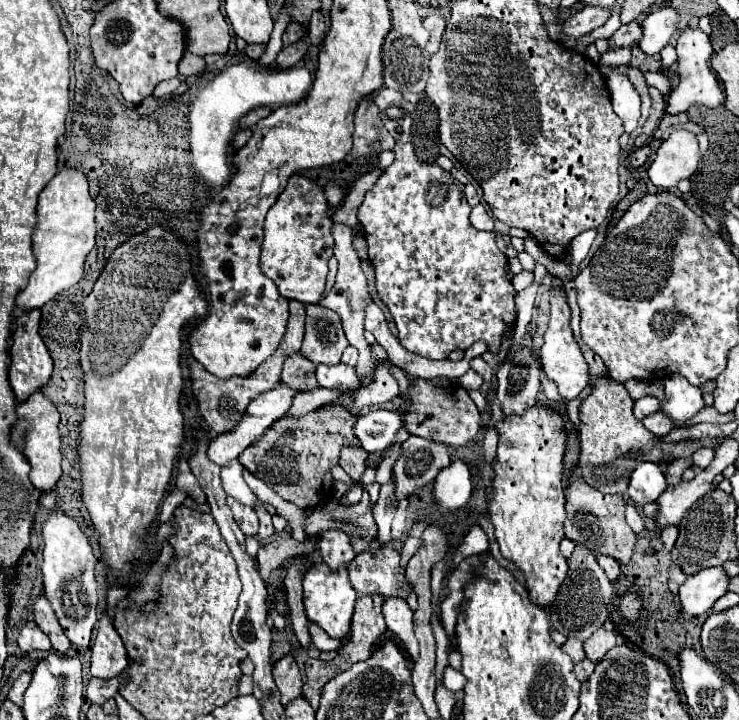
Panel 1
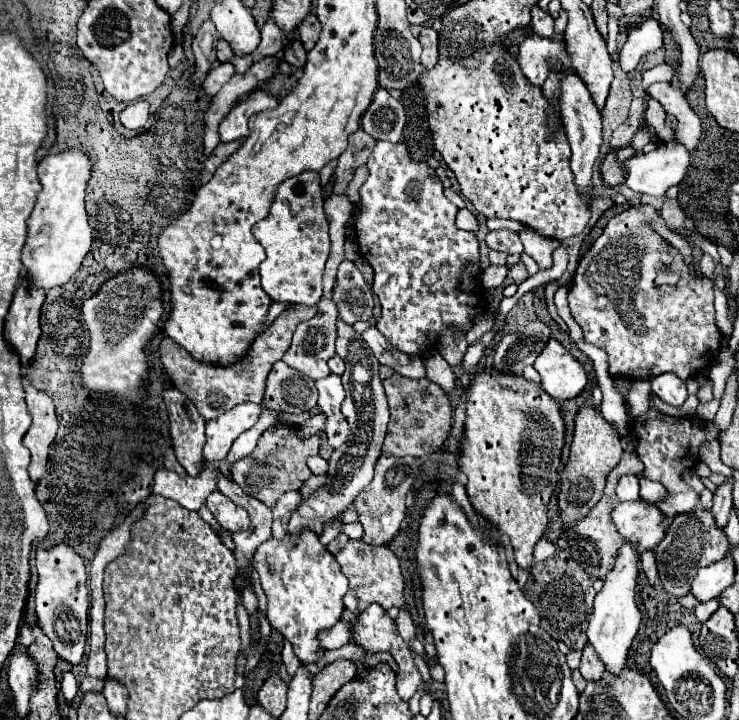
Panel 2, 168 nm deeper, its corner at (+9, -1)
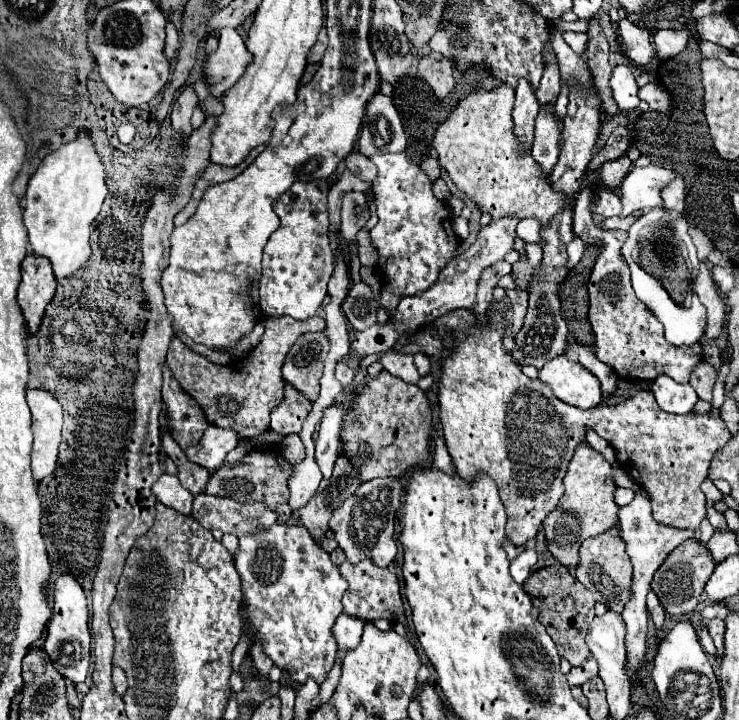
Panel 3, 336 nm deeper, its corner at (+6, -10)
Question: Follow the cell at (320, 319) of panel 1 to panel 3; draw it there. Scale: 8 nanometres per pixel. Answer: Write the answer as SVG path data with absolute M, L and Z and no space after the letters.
M325 332L305 333L289 349L283 363L283 377L311 403L319 397L319 377L323 373L323 359L329 351Z

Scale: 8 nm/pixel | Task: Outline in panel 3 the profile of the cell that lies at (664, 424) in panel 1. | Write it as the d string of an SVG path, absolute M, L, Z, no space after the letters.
M707 361L697 363L695 369L689 375L689 383L695 387L699 399L703 399L703 401L711 401L715 379L717 379L715 377L715 369Z

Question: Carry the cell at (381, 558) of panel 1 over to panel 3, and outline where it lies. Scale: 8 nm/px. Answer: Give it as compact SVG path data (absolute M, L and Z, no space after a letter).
M345 561L341 567L341 577L349 583L345 595L343 595L343 609L349 615L357 615L369 621L387 617L387 621L395 623L403 619L403 601L401 601L401 593L399 593L399 581L395 577L395 573L391 569L381 569L375 567L371 561L361 561L357 565Z

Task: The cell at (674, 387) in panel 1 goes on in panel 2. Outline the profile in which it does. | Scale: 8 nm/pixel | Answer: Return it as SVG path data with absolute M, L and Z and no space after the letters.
M672 372L656 376L652 380L652 392L656 396L660 396L666 404L672 404L672 406L682 406L686 396L688 396L686 384Z

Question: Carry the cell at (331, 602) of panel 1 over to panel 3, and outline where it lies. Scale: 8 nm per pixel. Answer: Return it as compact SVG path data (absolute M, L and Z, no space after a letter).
M275 523L273 527L259 527L257 535L239 537L239 549L235 551L235 569L241 577L243 605L251 623L251 633L259 637L265 655L279 669L287 671L293 683L301 685L305 679L315 679L321 685L331 671L337 657L337 641L333 639L333 623L343 611L341 597L347 591L347 581L339 575L337 565L301 525Z

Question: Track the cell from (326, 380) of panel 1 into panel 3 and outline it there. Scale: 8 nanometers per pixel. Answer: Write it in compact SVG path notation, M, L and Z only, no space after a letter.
M331 405L321 421L321 429L315 441L315 461L323 473L323 479L329 479L333 473L333 465L339 453L337 449L344 413L345 410L341 405Z

